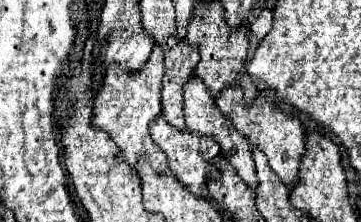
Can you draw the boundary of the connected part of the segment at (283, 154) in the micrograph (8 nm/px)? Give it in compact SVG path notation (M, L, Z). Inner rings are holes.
M229 88L229 92L225 92L225 96L221 96L221 100L217 100L217 108L221 110L223 118L229 120L231 126L249 140L249 144L253 148L259 148L267 156L269 166L291 192L297 186L299 164L305 154L305 136L303 136L299 118L281 112L263 94L257 94L255 102L249 108L245 108L245 104L241 104L241 92L237 92L237 88Z

